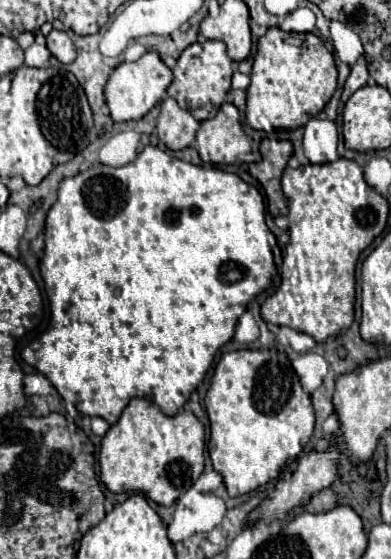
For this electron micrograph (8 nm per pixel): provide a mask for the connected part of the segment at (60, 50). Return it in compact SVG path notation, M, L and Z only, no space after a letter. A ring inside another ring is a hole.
M52 30L46 36L46 46L52 52L52 56L56 60L60 60L62 64L70 64L76 58L76 46L74 46L74 42L70 40L70 36L66 32Z

